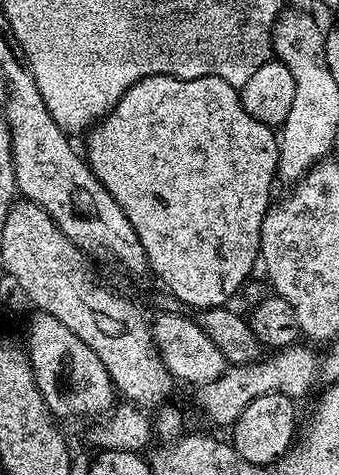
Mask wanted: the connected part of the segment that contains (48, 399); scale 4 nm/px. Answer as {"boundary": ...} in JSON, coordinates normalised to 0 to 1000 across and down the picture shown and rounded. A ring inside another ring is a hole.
{"boundary":[[[109,655],[91,661],[88,678],[77,684],[71,733],[106,815],[147,867],[171,882],[322,872],[342,853],[342,821],[283,739],[271,739],[260,722],[245,722],[215,697],[201,697],[201,688],[189,688],[165,663]]]}

